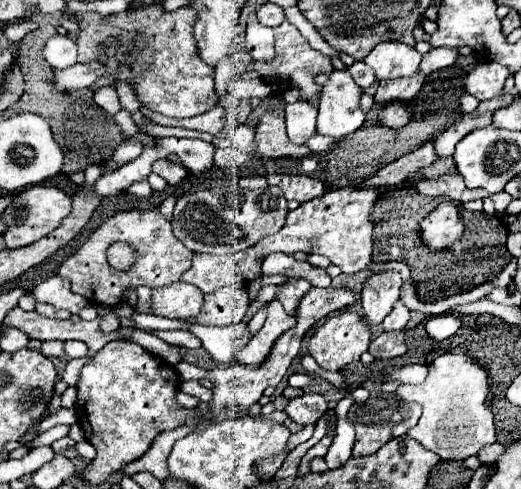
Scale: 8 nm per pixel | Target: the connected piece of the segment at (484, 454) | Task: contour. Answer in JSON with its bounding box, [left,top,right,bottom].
[477,443,503,465]

